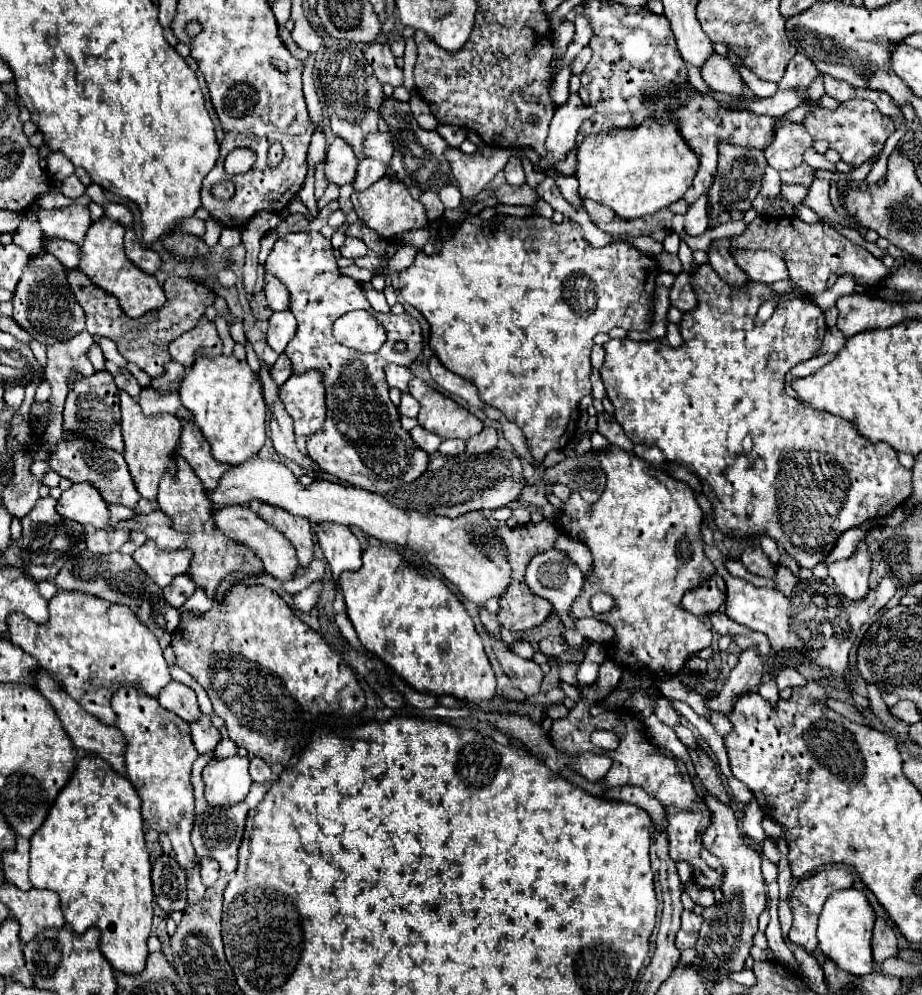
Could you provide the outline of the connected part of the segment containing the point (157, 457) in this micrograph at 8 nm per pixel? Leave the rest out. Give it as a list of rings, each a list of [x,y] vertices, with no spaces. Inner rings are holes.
[[[126,392],[120,394],[122,400],[122,436],[124,436],[124,458],[130,470],[130,476],[134,480],[136,490],[146,500],[156,500],[158,482],[160,478],[170,472],[176,474],[174,464],[174,452],[178,448],[180,438],[180,420],[170,414],[156,414],[156,416],[144,416],[138,402],[130,398]]]

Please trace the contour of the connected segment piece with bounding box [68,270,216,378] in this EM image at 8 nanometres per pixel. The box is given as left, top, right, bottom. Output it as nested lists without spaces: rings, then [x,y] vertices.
[[[70,270],[68,282],[72,292],[76,294],[78,304],[84,308],[88,316],[88,332],[94,336],[106,336],[116,342],[118,352],[128,360],[138,364],[142,370],[148,372],[150,378],[162,378],[162,366],[170,362],[168,344],[176,340],[180,334],[192,330],[196,322],[204,316],[206,306],[212,306],[216,300],[216,292],[208,286],[188,280],[188,278],[168,278],[168,300],[158,310],[153,310],[140,318],[128,318],[122,314],[120,304],[114,296],[96,288],[82,272]]]

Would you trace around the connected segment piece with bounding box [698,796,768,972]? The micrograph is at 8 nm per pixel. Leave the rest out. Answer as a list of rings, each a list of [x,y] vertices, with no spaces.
[[[706,796],[706,804],[712,810],[714,818],[712,818],[710,828],[702,834],[702,842],[710,850],[710,854],[714,854],[722,862],[724,884],[720,890],[722,890],[724,898],[714,908],[706,908],[702,912],[704,924],[698,932],[698,936],[702,938],[702,934],[706,934],[706,938],[710,938],[710,946],[718,946],[718,950],[722,950],[722,954],[718,954],[718,958],[714,958],[714,962],[710,962],[710,966],[714,966],[714,970],[740,972],[744,968],[746,958],[750,956],[752,938],[758,932],[758,916],[766,908],[766,900],[768,900],[766,884],[764,884],[764,878],[760,872],[758,852],[748,848],[738,834],[738,820],[736,820],[734,810],[730,806],[724,806],[722,802],[718,802],[714,796]]]

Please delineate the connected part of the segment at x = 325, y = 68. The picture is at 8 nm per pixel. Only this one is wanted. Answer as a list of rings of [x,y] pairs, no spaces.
[[[338,40],[324,42],[322,50],[316,56],[316,76],[318,76],[318,86],[322,90],[324,108],[328,112],[330,130],[342,140],[346,140],[358,158],[364,158],[362,156],[364,136],[378,130],[378,120],[380,120],[378,108],[384,100],[382,84],[372,74],[372,68],[366,62],[364,52],[356,44],[338,42]]]

